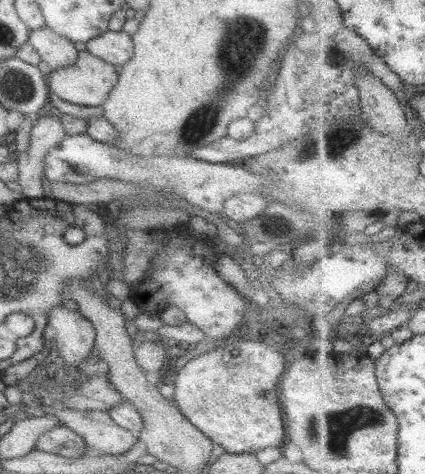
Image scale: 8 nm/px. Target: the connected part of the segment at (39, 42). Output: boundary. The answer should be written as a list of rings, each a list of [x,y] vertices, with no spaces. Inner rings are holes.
[[[47,26],[30,31],[28,41],[38,52],[41,62],[48,65],[52,71],[74,65],[78,60],[79,52],[74,42],[60,36]]]

